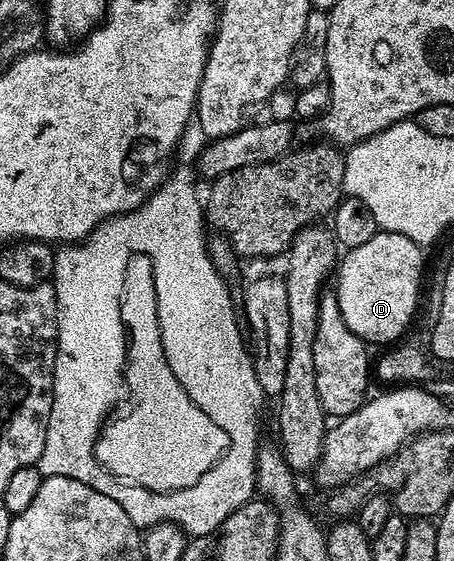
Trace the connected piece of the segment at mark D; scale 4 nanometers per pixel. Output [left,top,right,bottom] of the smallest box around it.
[333,231,424,347]

